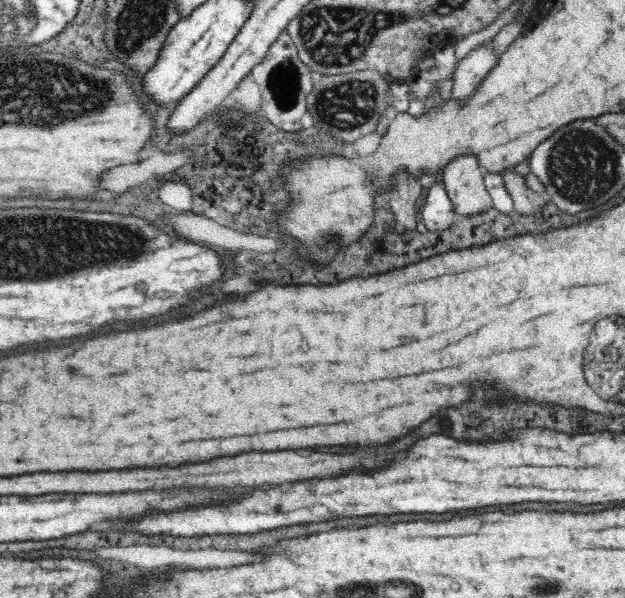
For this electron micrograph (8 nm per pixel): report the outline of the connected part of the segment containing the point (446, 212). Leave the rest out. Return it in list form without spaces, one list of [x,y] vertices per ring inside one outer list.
[[[443,181],[434,182],[420,209],[420,217],[424,224],[433,232],[438,233],[452,224],[454,214],[456,214],[454,203],[450,200]]]

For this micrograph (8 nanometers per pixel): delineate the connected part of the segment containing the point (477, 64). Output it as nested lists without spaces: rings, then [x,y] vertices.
[[[490,44],[472,50],[457,64],[451,89],[452,101],[460,107],[465,107],[479,84],[495,66],[495,53]]]

